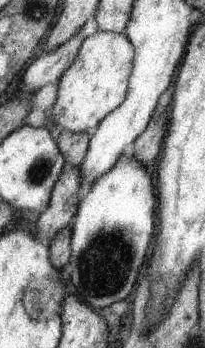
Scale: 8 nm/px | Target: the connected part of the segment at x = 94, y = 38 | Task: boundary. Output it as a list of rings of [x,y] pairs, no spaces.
[[[98,30],[95,34],[86,35],[74,64],[59,80],[58,97],[52,106],[53,127],[73,133],[87,133],[96,128],[126,100],[134,58],[135,45],[123,33]]]

